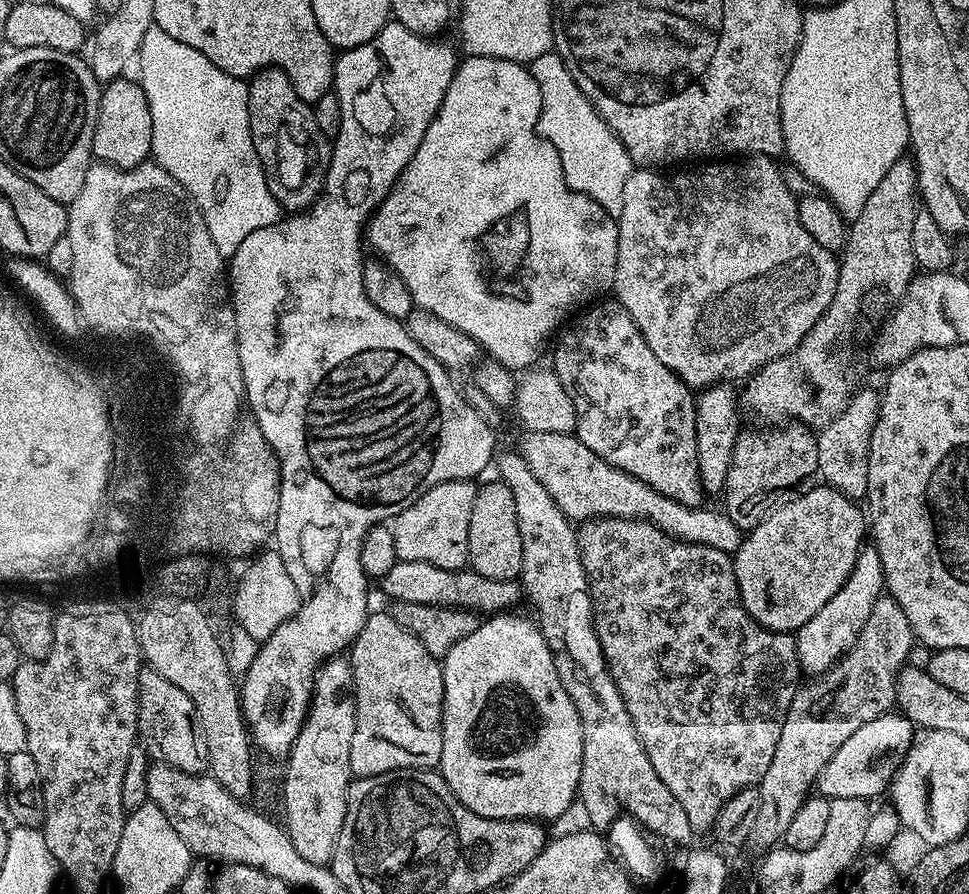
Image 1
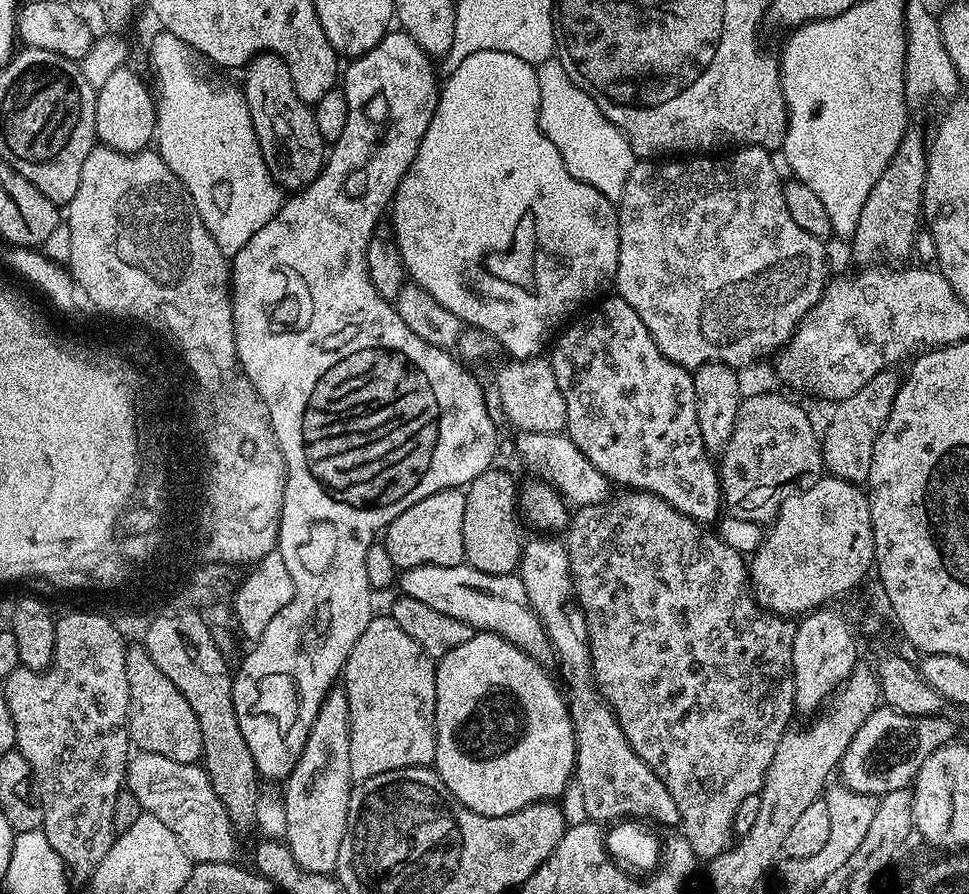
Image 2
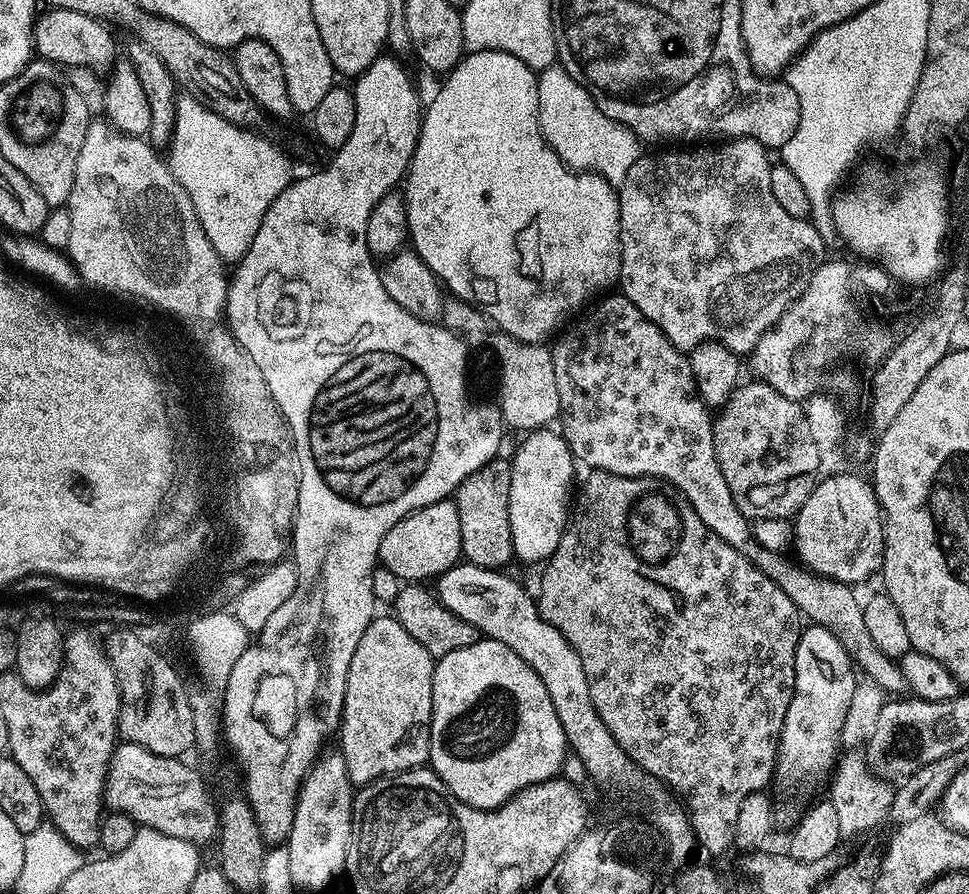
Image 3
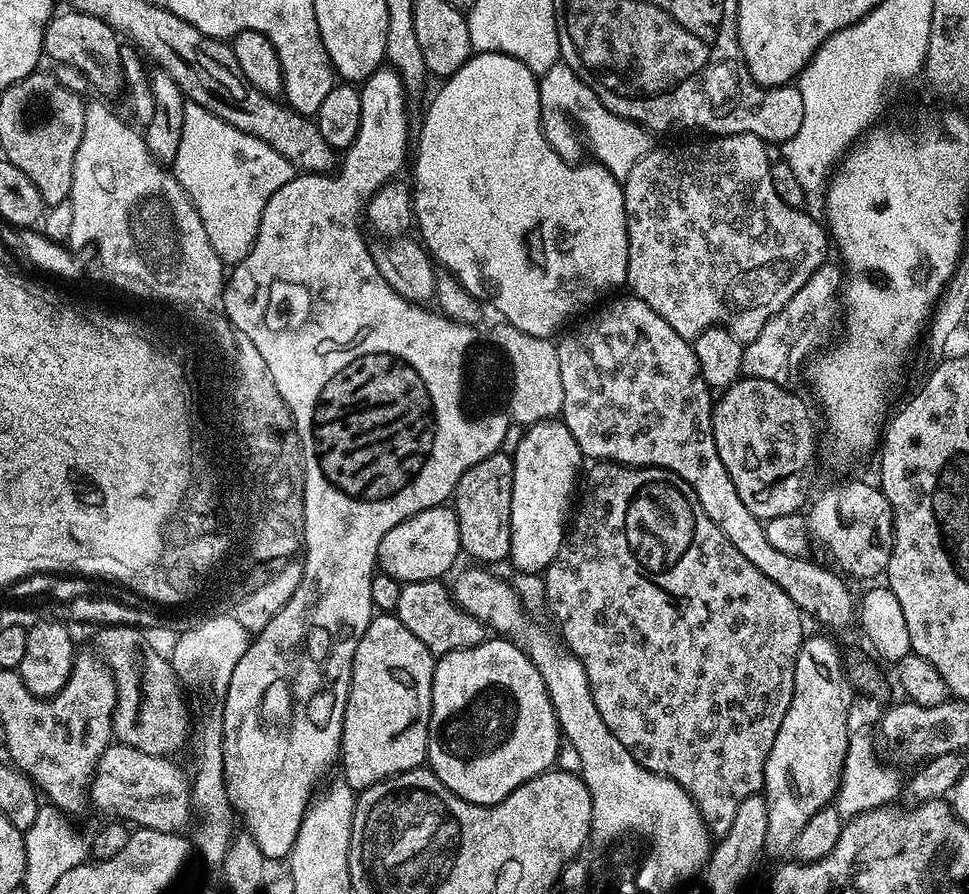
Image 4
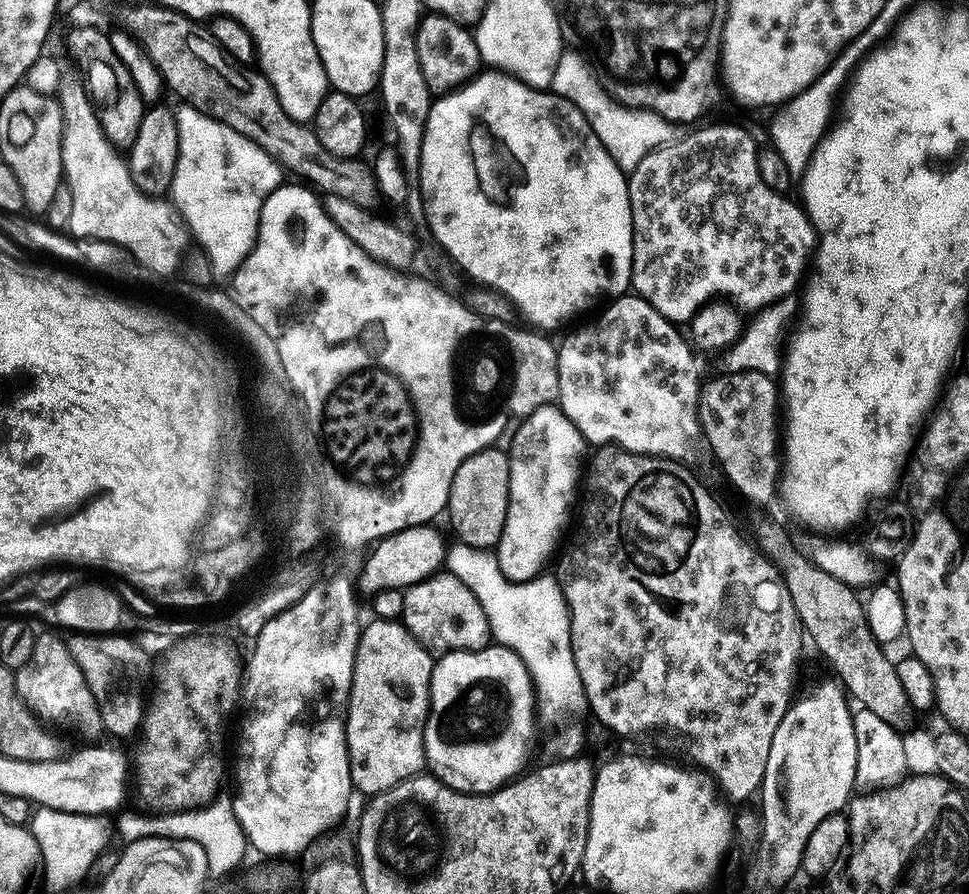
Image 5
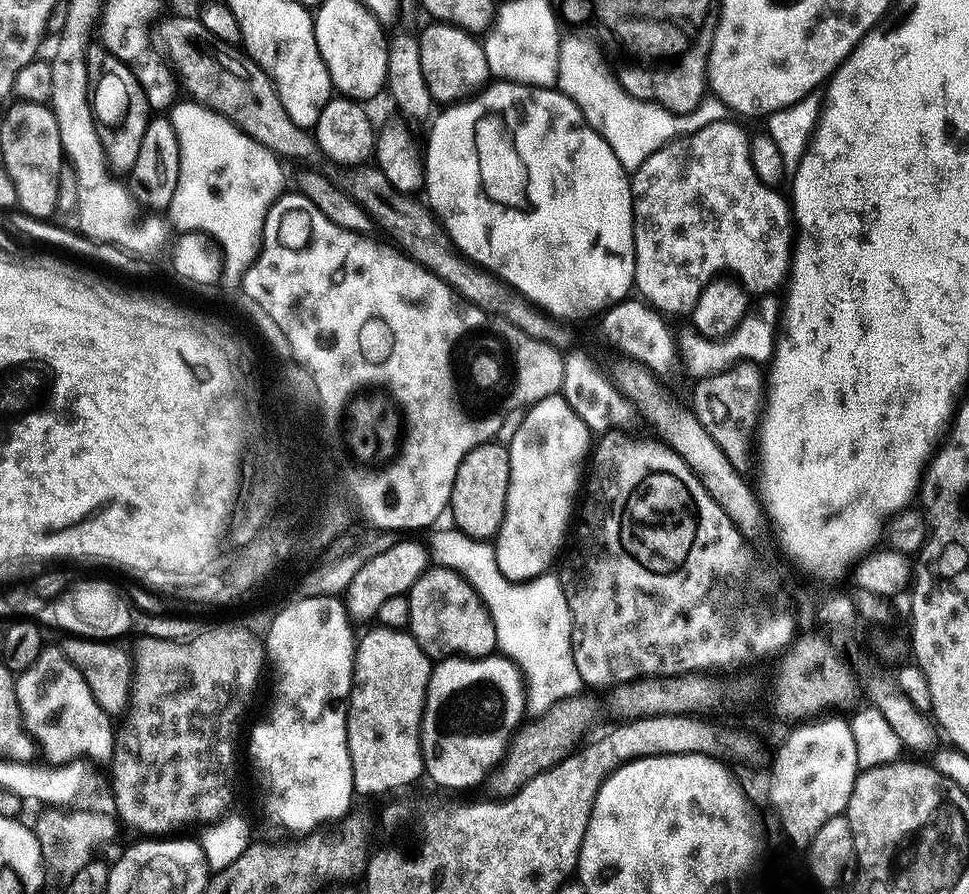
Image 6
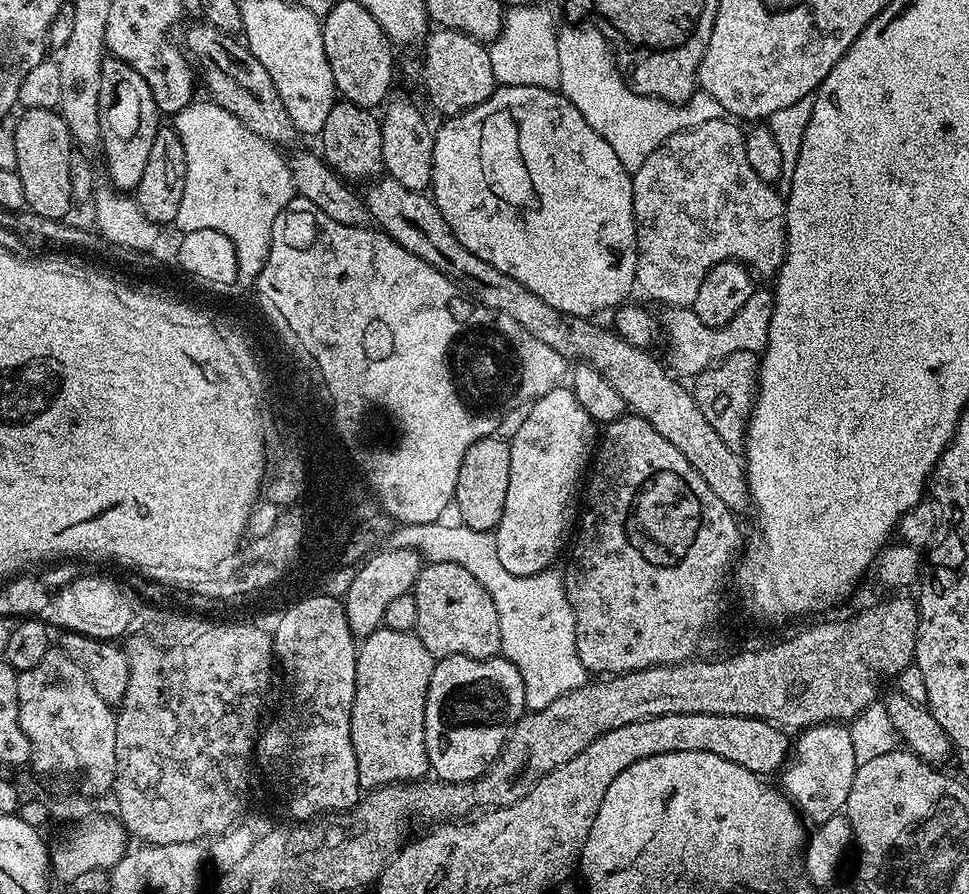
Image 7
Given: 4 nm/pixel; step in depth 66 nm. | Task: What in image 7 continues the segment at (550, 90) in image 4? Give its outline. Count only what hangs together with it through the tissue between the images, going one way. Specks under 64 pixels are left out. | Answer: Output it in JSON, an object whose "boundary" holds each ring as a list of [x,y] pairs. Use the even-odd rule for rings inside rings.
{"boundary":[[[568,26],[572,28],[561,27],[556,33],[558,42],[558,70],[560,71],[559,91],[566,97],[572,105],[590,122],[590,126],[606,142],[610,142],[610,150],[618,154],[618,162],[629,172],[634,173],[676,132],[684,128],[693,128],[702,126],[702,122],[719,120],[725,115],[724,108],[714,102],[710,94],[700,90],[693,95],[692,99],[681,104],[670,104],[667,100],[660,100],[657,96],[640,96],[633,88],[628,87],[627,80],[624,79],[615,59],[613,49],[610,47],[607,38],[602,35],[600,29],[595,26],[589,28],[580,28],[584,26]]]}

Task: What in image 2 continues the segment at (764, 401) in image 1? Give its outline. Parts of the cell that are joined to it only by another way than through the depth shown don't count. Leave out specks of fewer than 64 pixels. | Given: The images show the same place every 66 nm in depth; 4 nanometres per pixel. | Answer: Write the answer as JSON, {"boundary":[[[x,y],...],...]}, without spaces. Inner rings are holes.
{"boundary":[[[916,126],[909,127],[902,142],[898,142],[898,150],[894,150],[894,158],[890,158],[886,170],[882,170],[882,178],[874,182],[874,190],[870,190],[862,206],[858,226],[850,241],[852,256],[860,266],[896,266],[899,260],[913,255],[922,224],[927,165],[925,133],[923,136]]]}

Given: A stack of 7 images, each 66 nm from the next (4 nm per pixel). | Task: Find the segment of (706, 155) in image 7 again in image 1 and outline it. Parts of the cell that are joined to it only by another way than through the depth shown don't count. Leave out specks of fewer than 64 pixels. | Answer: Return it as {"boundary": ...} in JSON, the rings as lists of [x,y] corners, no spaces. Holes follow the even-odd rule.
{"boundary":[[[755,154],[745,155],[743,158],[732,158],[727,162],[704,162],[701,168],[696,168],[693,172],[676,172],[680,170],[672,170],[669,176],[663,176],[663,171],[653,170],[650,168],[637,167],[631,174],[630,178],[626,178],[626,186],[622,190],[622,214],[618,217],[616,229],[618,230],[618,266],[616,267],[616,287],[614,289],[615,299],[620,301],[621,306],[630,314],[630,318],[634,318],[634,326],[638,326],[638,330],[642,334],[642,338],[646,338],[646,346],[650,346],[650,350],[654,350],[654,355],[658,358],[658,362],[662,362],[662,366],[666,366],[673,374],[680,379],[683,384],[687,384],[693,390],[703,390],[709,388],[711,384],[722,384],[725,382],[743,381],[745,378],[751,378],[760,368],[765,368],[770,362],[774,362],[774,358],[784,356],[787,352],[793,352],[802,342],[802,338],[806,338],[808,331],[816,325],[824,316],[824,312],[830,306],[830,302],[834,298],[834,290],[838,286],[838,274],[840,273],[840,265],[837,257],[833,253],[827,252],[822,246],[818,246],[818,242],[814,242],[814,238],[810,238],[810,234],[806,234],[806,230],[802,230],[802,222],[798,218],[798,200],[788,189],[788,184],[784,181],[784,176],[780,173],[780,168],[775,159],[770,156],[757,156]]]}

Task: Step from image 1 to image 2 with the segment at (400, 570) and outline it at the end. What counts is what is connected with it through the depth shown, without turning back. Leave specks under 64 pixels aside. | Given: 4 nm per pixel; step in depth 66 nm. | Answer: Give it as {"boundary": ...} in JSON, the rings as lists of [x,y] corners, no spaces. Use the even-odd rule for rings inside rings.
{"boundary":[[[466,562],[458,566],[427,564],[403,569],[398,576],[398,588],[403,595],[414,598],[414,602],[422,602],[430,606],[430,610],[438,610],[438,614],[446,614],[458,622],[466,622],[476,632],[493,632],[501,636],[540,664],[553,663],[552,642],[548,640],[519,575],[482,574],[482,570],[474,570]]]}

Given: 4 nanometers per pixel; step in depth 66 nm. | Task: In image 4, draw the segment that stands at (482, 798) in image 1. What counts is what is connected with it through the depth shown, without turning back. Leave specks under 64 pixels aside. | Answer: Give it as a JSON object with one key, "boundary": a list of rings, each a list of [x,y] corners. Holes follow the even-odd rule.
{"boundary":[[[488,638],[483,644],[451,652],[436,660],[436,669],[432,679],[432,713],[430,714],[430,726],[428,727],[428,758],[427,767],[444,783],[450,791],[461,796],[471,804],[497,804],[502,802],[515,788],[522,786],[526,781],[533,780],[536,776],[549,771],[557,763],[557,756],[562,747],[562,729],[556,720],[556,711],[552,705],[552,699],[548,697],[548,691],[544,685],[542,674],[530,662],[525,652],[520,651],[511,640],[503,638]]]}

